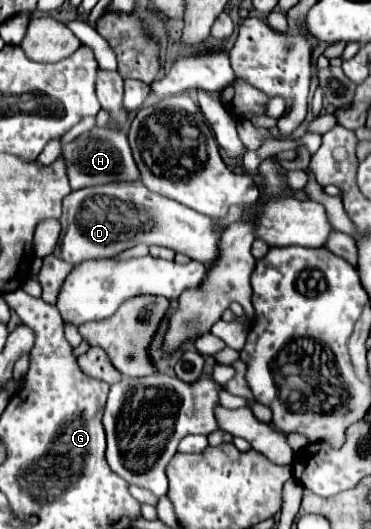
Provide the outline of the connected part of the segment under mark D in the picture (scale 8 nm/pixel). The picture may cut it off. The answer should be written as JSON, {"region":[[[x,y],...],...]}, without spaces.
{"region":[[[104,184],[70,192],[62,202],[62,236],[54,256],[68,264],[78,264],[88,258],[116,256],[136,244],[164,246],[186,254],[202,264],[212,264],[218,254],[222,228],[212,218],[198,214],[174,200],[152,194],[146,186],[136,184]]]}

